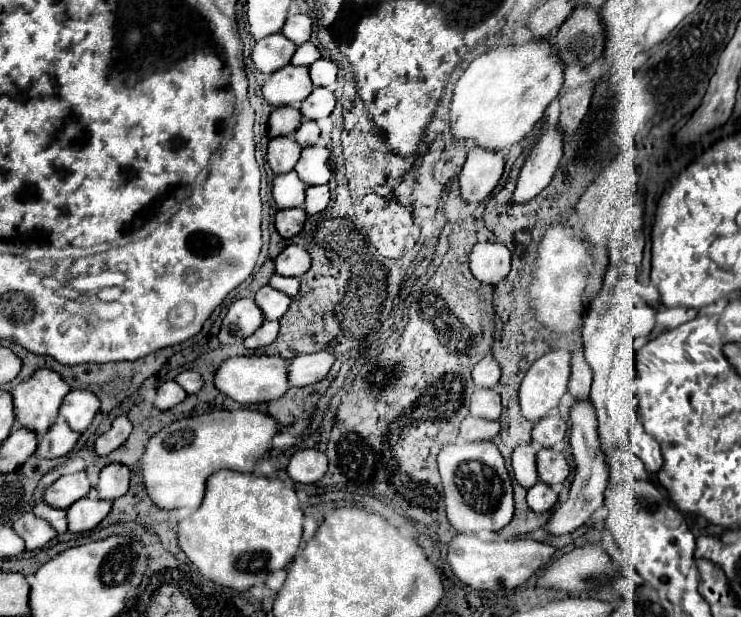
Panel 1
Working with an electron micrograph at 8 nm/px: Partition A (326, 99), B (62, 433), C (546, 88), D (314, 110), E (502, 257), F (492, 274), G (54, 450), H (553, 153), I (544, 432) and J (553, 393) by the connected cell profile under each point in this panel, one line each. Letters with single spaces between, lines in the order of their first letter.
A D
B G
C
E F
H
I
J

